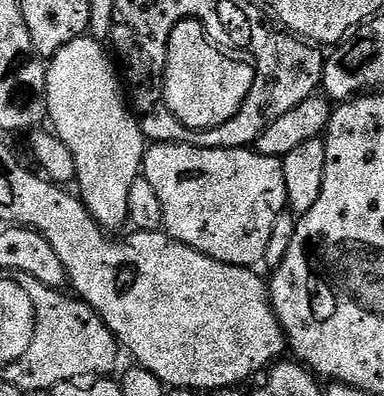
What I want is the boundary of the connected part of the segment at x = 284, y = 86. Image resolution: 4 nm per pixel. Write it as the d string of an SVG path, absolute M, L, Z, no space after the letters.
M256 34L256 50L260 50L260 60L254 62L260 74L256 76L256 86L248 86L248 102L240 110L240 118L232 118L224 130L212 130L212 134L200 134L200 146L235 150L248 148L278 116L290 112L302 100L313 97L321 89L324 77L325 55L315 45L307 46L288 42L288 38L276 38L276 34Z

